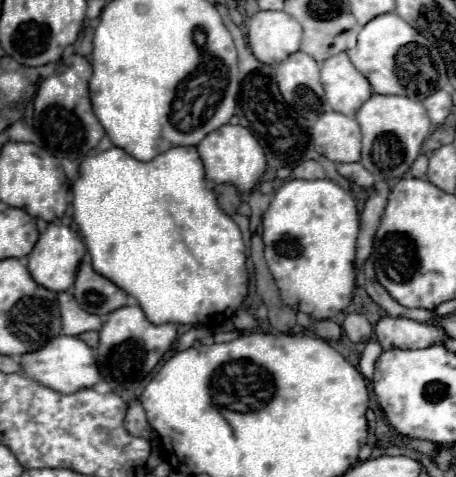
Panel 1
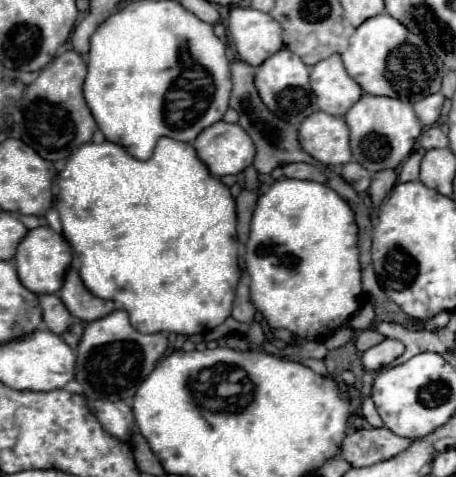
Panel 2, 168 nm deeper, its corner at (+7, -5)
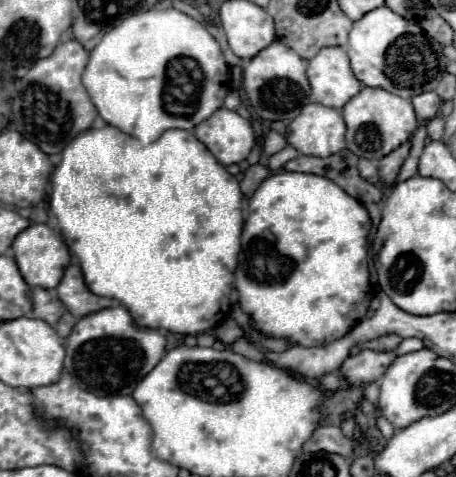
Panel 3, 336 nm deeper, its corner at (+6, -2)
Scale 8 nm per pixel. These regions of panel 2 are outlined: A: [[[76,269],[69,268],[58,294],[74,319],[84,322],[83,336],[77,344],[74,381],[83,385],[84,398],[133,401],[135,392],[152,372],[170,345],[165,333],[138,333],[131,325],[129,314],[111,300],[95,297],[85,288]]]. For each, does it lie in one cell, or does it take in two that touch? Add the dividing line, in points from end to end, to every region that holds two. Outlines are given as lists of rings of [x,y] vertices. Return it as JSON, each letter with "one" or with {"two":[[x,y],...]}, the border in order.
{"A":{"two":[[118,308],[113,309],[99,319],[90,320],[85,325]]}}

